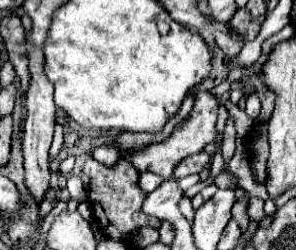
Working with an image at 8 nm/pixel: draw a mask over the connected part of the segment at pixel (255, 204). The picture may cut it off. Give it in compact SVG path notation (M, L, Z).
M251 197L249 209L247 209L251 223L259 223L259 219L263 219L263 217L265 217L263 207L265 207L265 201L263 201L263 199L259 199L259 197Z

